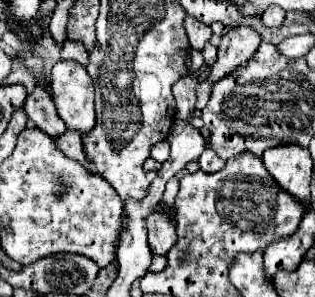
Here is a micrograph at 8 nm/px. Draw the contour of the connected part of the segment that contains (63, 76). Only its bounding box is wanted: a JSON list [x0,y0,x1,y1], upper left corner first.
[51,61,95,133]

